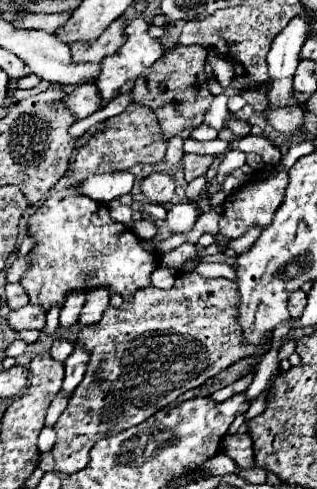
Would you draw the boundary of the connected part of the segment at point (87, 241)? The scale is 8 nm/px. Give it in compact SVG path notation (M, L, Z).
M76 187L50 195L30 217L28 229L30 235L36 237L36 245L30 251L30 269L24 273L20 283L30 295L30 303L42 305L44 311L48 311L52 303L64 303L66 295L72 291L108 287L112 293L120 293L124 299L128 299L136 289L150 287L150 273L156 269L156 253L152 249L144 249L130 227L112 221L106 203L80 195Z

